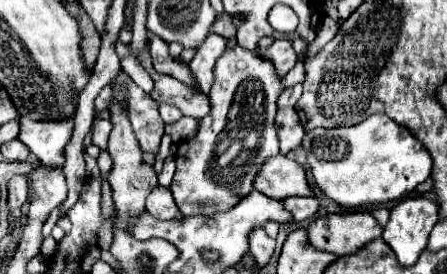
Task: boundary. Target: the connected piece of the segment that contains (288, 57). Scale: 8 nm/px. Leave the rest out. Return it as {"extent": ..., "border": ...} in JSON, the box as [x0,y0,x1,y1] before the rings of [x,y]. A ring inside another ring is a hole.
{"extent":[258,40,298,76],"border":[[[274,40],[274,44],[270,48],[258,50],[258,52],[264,58],[270,58],[274,62],[274,66],[276,66],[280,76],[286,76],[294,68],[294,64],[298,60],[298,54],[294,52],[290,40]]]}

